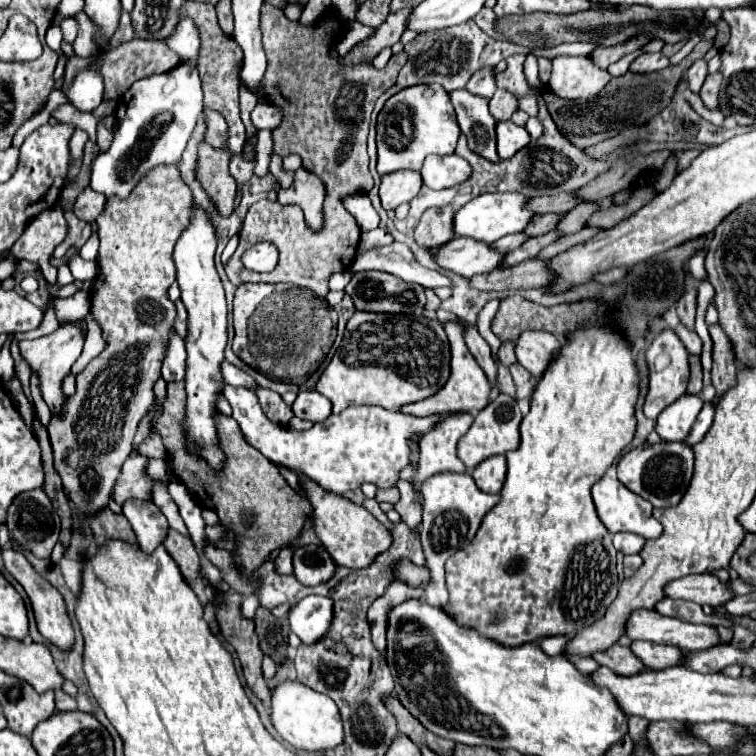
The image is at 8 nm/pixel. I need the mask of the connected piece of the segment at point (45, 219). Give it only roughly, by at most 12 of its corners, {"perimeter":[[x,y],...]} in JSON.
{"perimeter":[[59,206],[43,211],[13,244],[13,256],[35,261],[57,280],[49,258],[67,234]]}

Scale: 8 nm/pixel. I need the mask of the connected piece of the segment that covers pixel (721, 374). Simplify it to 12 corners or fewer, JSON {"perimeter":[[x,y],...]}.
{"perimeter":[[719,324],[709,326],[713,340],[713,386],[717,398],[735,384],[733,346]]}

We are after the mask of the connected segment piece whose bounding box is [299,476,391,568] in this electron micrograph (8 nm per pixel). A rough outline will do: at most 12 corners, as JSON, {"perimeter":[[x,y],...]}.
{"perimeter":[[299,476],[313,530],[337,564],[363,568],[389,548],[367,508]]}

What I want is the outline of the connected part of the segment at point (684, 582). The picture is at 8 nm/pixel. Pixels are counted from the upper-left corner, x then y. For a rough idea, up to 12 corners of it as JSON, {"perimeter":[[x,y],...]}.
{"perimeter":[[711,574],[669,582],[667,598],[691,600],[711,608],[735,594]]}

